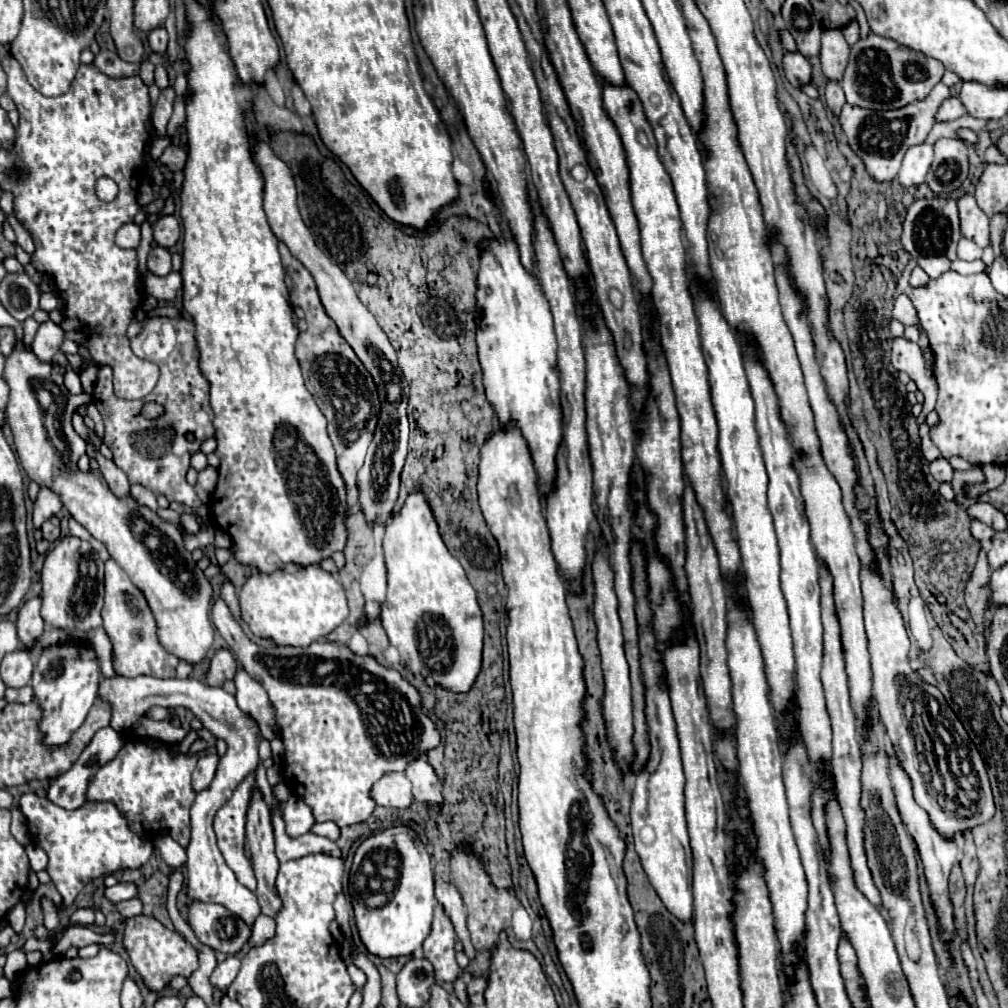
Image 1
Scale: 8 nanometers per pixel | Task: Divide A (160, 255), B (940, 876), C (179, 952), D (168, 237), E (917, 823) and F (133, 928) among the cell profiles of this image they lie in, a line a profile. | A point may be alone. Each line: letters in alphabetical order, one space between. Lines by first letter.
A
B E
C F
D

